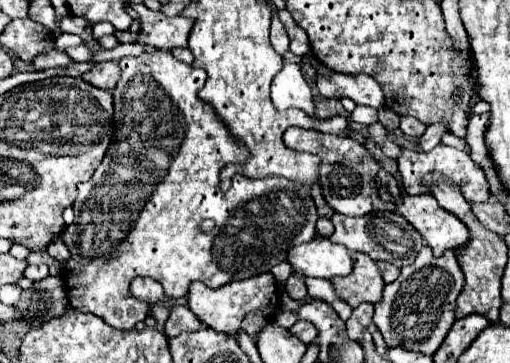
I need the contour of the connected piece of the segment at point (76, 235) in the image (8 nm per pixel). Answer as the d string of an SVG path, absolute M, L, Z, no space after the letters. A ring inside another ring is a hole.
M154 50L152 54L144 52L136 58L122 58L120 60L120 70L122 76L116 82L116 88L112 90L114 96L114 134L112 134L112 142L110 142L110 150L104 156L102 164L96 168L96 172L92 174L92 178L88 182L80 182L78 186L78 198L74 202L74 222L70 226L66 226L62 230L62 240L68 246L72 258L68 262L64 262L64 282L68 288L68 296L70 296L70 304L72 308L80 310L80 312L92 312L98 318L102 318L106 324L118 328L118 330L130 330L136 326L136 322L146 320L148 312L150 312L150 304L144 300L138 300L130 294L130 282L136 276L152 276L154 280L158 280L162 284L162 288L166 288L166 294L172 298L182 298L188 294L188 286L196 280L204 282L210 288L218 288L224 286L232 280L244 280L244 278L252 278L258 276L262 272L270 272L272 266L280 264L286 260L286 254L292 246L298 246L302 242L310 242L316 238L316 206L314 200L310 196L310 188L308 186L300 186L300 182L290 182L286 178L280 176L268 176L262 180L250 180L244 178L240 174L236 174L232 178L232 186L222 192L220 190L220 170L228 164L244 164L248 160L248 148L244 146L244 142L240 142L226 126L224 120L212 110L212 106L208 106L208 102L198 98L198 90L204 86L206 82L206 72L204 70L196 70L180 60L176 60L168 50ZM202 220L214 220L216 226L210 232L202 232L200 230L200 222Z

